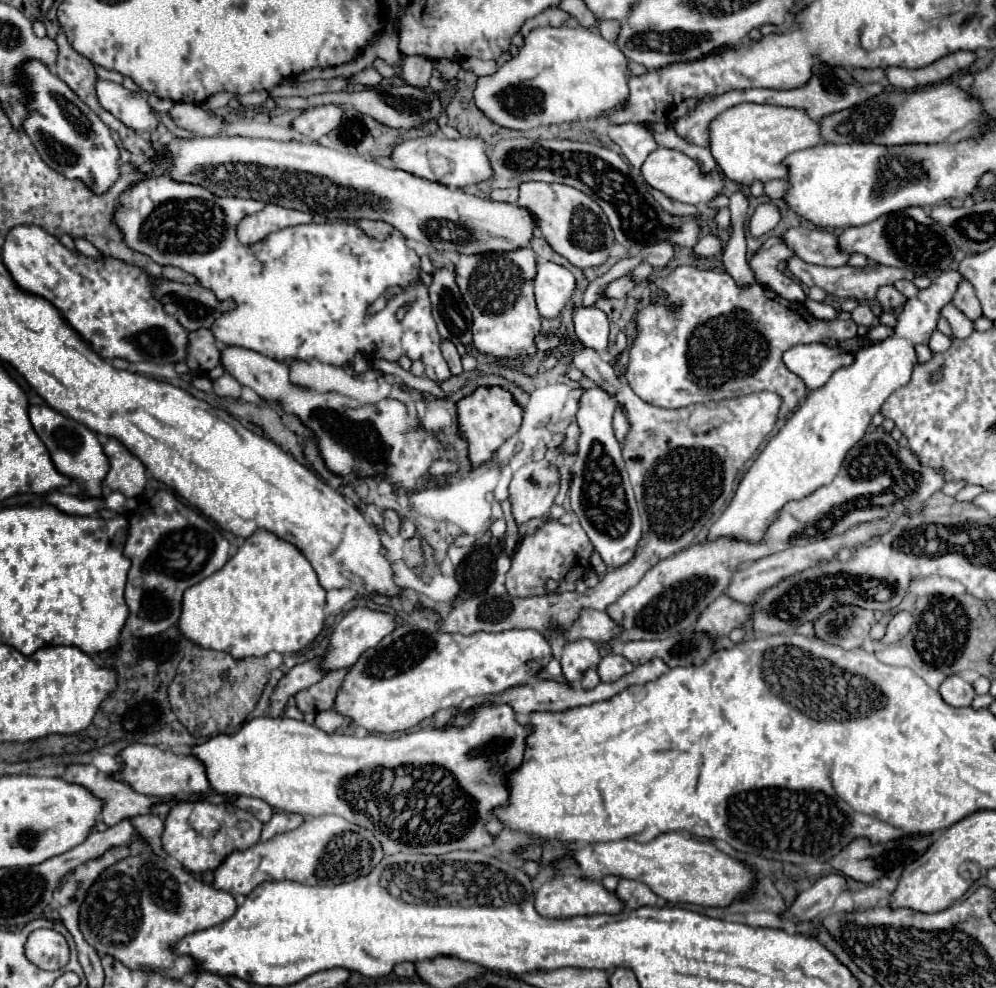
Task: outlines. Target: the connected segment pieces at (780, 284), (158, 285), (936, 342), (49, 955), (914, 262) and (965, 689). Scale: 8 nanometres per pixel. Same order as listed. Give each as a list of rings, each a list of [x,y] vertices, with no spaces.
[[[770,237],[754,253],[754,257],[748,261],[748,265],[750,265],[754,279],[758,283],[770,287],[780,297],[786,297],[788,301],[800,301],[802,303],[806,299],[806,295],[804,295],[800,283],[796,283],[792,277],[788,277],[780,271],[780,263],[784,263],[792,255],[794,253],[784,245],[784,241],[780,237]]]
[[[152,277],[152,297],[158,303],[174,303],[178,307],[176,319],[186,331],[196,331],[200,327],[210,329],[220,315],[234,309],[232,299],[220,301],[200,283],[186,285],[162,277]]]
[[[934,331],[932,337],[930,337],[930,341],[928,341],[928,347],[932,349],[932,353],[942,353],[942,351],[946,351],[950,347],[950,343],[952,343],[950,337],[942,335],[940,331]]]
[[[36,929],[28,935],[24,945],[28,961],[36,967],[54,971],[62,969],[68,963],[68,943],[62,933],[54,929]]]
[[[906,207],[882,215],[868,225],[848,227],[838,235],[838,249],[844,253],[862,253],[880,265],[904,267],[916,275],[928,275],[934,271],[938,275],[952,267],[956,255],[954,241],[950,241],[938,221],[934,221],[924,207]]]
[[[950,675],[940,685],[940,695],[952,707],[970,707],[972,705],[972,699],[976,697],[976,691],[960,675]]]

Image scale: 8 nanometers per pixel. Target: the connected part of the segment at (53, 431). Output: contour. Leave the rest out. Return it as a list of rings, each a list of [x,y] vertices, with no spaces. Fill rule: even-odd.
[[[32,405],[28,409],[28,417],[30,423],[36,431],[36,435],[42,439],[42,443],[46,445],[56,469],[70,477],[70,479],[78,479],[86,483],[86,491],[90,497],[100,497],[100,487],[102,487],[102,479],[108,473],[108,459],[102,451],[102,445],[98,441],[98,437],[84,425],[76,423],[74,419],[60,415],[58,411],[50,409],[48,405]],[[66,425],[66,427],[64,427]]]

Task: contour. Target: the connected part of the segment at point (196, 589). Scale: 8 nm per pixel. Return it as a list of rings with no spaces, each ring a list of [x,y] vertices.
[[[256,531],[214,575],[184,591],[180,631],[194,643],[226,651],[232,657],[262,657],[270,651],[300,651],[324,627],[326,591],[304,557],[290,541],[270,531]]]

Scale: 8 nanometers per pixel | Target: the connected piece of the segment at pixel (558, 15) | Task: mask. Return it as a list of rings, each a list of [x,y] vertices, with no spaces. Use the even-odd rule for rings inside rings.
[[[550,7],[550,9],[542,11],[542,13],[538,13],[536,17],[528,19],[528,21],[522,25],[520,33],[512,39],[512,45],[514,45],[514,47],[520,47],[520,45],[522,45],[522,37],[524,37],[530,29],[534,29],[534,27],[546,27],[546,25],[560,27],[568,17],[570,17],[570,15],[568,15],[568,13],[564,13],[564,11],[560,11],[558,7]]]

